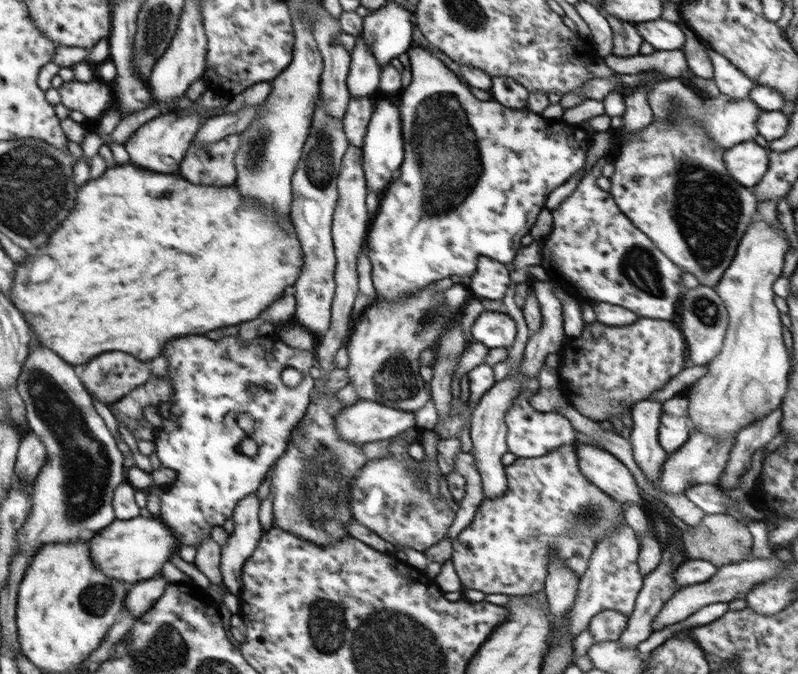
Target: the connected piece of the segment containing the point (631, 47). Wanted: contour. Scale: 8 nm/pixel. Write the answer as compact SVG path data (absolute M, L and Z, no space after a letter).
M605 14L613 32L614 55L634 56L640 54L640 45L645 40L638 34L634 23L620 20L613 14Z

